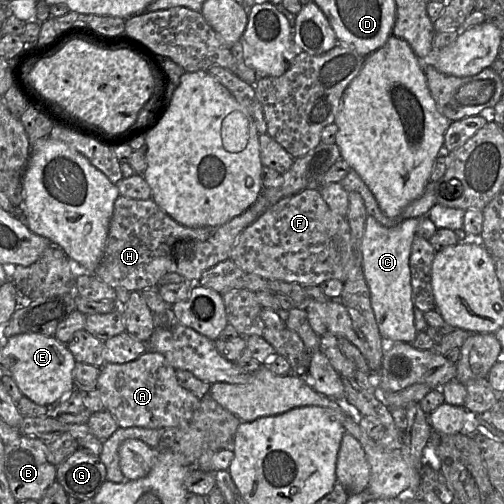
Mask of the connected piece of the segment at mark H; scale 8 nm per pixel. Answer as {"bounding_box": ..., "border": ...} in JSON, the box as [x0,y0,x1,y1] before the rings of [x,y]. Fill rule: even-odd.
{"bounding_box":[94,192,268,292],"border":[[[261,192],[251,207],[225,224],[190,228],[172,219],[152,198],[139,200],[119,195],[114,202],[103,257],[94,275],[112,288],[121,287],[129,292],[156,287],[162,276],[173,272],[183,276],[185,281],[198,283],[206,270],[230,259],[240,233],[268,208],[268,201]]]}

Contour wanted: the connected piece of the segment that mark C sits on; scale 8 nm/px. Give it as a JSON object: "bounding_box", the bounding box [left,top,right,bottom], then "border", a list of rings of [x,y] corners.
{"bounding_box":[360,216,419,343],"border":[[[367,216],[360,245],[360,264],[370,290],[371,306],[381,337],[386,343],[412,343],[418,331],[414,324],[410,254],[419,218],[408,218],[399,225],[385,227]]]}

